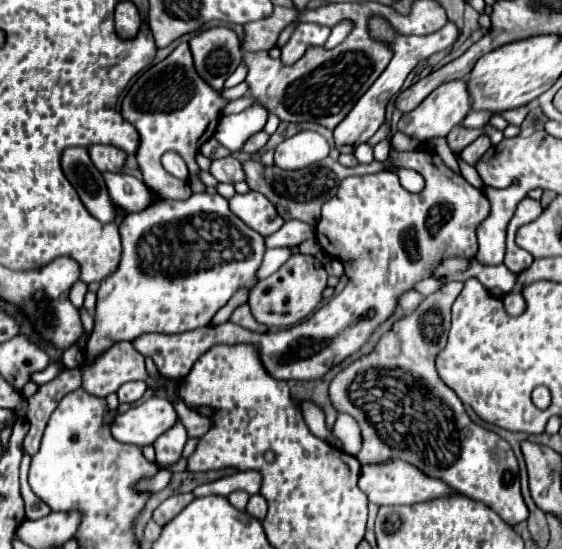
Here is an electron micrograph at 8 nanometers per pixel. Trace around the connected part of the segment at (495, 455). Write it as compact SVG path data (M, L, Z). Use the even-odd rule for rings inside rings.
M450 281L444 283L436 293L428 295L422 307L418 307L412 315L400 319L388 333L384 333L378 347L370 355L352 363L350 373L336 375L329 386L329 398L338 413L352 415L362 429L364 449L358 453L360 463L366 465L382 459L408 461L426 475L446 481L450 487L454 487L456 493L486 503L506 523L516 525L528 519L528 507L520 493L518 463L510 445L494 431L472 423L458 395L454 395L454 391L450 391L436 373L438 351L442 351L442 347L446 347L448 343L450 309L460 291L462 283Z

